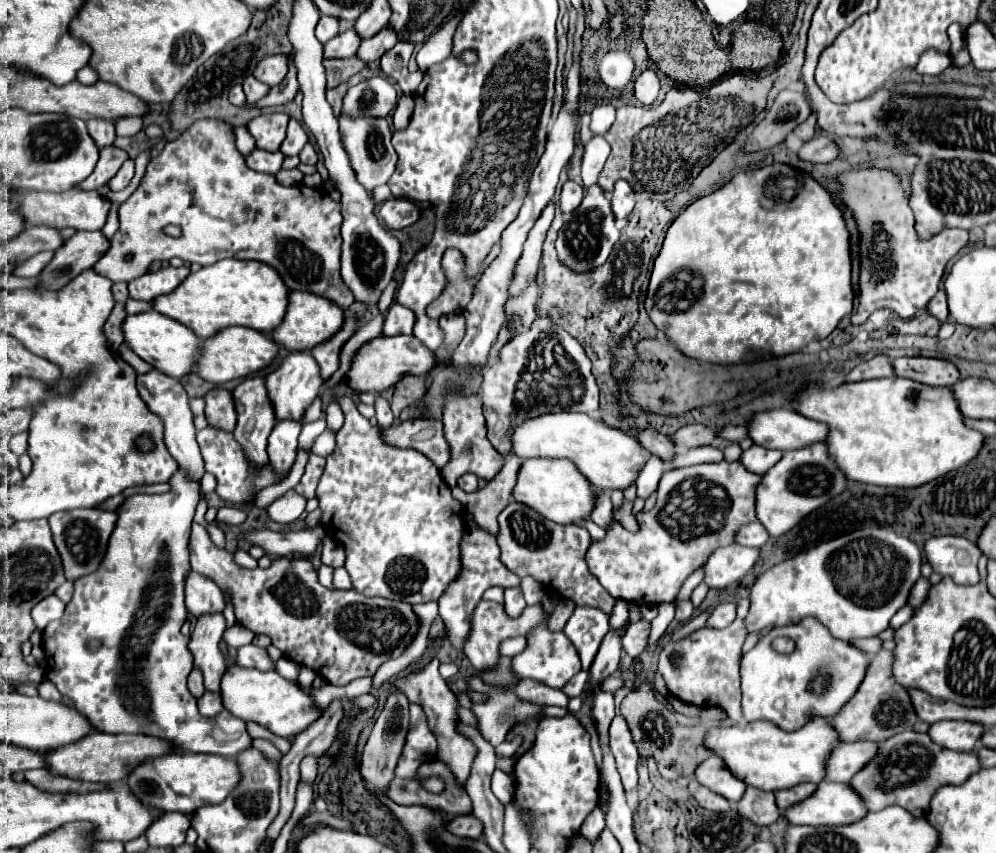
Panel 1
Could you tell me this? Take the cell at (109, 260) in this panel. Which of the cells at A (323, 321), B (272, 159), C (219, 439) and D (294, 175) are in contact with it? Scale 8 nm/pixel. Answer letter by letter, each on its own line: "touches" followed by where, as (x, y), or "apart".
A: touches (320, 295)
B: touches (255, 169)
C: apart
D: touches (283, 184)

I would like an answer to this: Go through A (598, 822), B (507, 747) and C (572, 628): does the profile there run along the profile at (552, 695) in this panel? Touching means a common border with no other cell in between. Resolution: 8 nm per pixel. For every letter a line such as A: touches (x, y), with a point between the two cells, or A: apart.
A: apart
B: apart
C: apart

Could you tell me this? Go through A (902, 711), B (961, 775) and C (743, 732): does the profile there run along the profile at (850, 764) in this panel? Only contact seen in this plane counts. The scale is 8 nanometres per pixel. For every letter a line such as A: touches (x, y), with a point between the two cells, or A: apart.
A: touches (861, 740)
B: touches (867, 763)
C: touches (829, 760)

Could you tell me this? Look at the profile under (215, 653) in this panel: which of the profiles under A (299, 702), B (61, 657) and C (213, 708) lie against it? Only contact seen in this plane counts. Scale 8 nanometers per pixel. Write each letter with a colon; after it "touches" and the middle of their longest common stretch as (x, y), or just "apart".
A: touches (222, 678)
B: touches (191, 651)
C: touches (212, 691)

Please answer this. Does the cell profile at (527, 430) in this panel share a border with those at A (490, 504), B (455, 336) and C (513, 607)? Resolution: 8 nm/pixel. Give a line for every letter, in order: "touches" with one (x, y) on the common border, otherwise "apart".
A: touches (516, 454)
B: apart
C: apart

